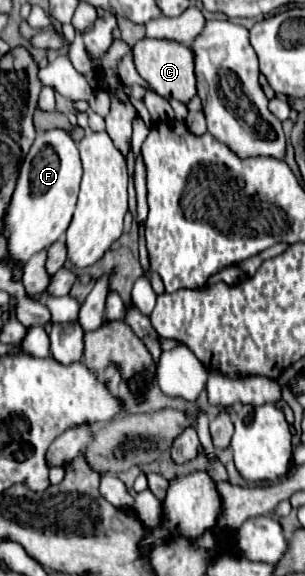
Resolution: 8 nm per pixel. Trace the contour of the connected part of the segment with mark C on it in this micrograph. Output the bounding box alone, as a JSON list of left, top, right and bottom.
[133,39,197,103]

